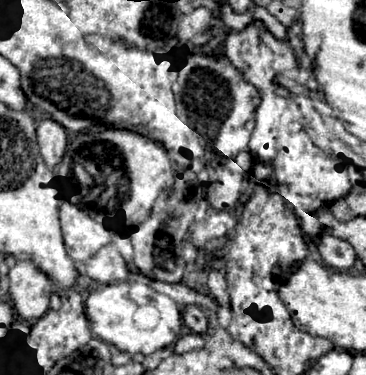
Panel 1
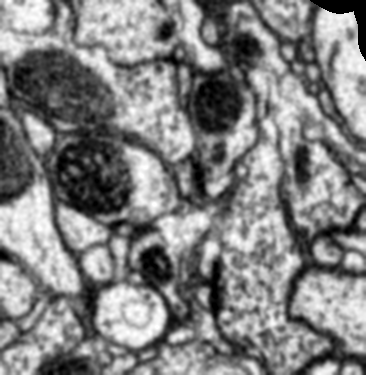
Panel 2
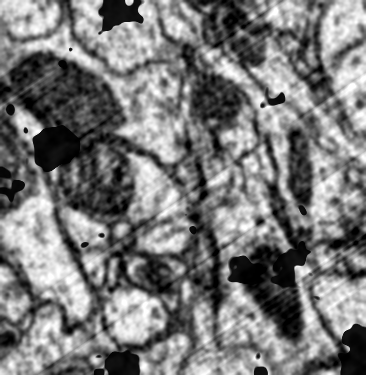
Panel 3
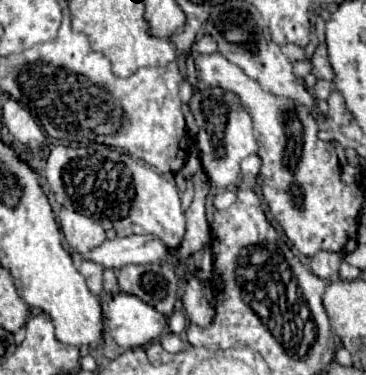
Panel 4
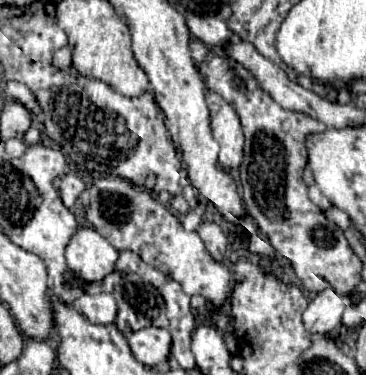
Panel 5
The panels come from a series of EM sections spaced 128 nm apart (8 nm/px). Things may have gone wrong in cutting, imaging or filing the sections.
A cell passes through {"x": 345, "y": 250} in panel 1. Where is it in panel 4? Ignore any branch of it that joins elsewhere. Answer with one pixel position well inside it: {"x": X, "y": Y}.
{"x": 324, "y": 264}

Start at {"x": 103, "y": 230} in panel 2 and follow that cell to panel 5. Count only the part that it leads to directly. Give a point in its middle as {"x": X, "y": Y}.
{"x": 89, "y": 254}

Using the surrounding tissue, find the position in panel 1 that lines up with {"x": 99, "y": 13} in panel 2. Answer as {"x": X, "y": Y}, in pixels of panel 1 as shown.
{"x": 92, "y": 7}

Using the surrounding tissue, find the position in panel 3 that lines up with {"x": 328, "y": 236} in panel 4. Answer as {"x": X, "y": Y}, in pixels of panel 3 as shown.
{"x": 328, "y": 236}

